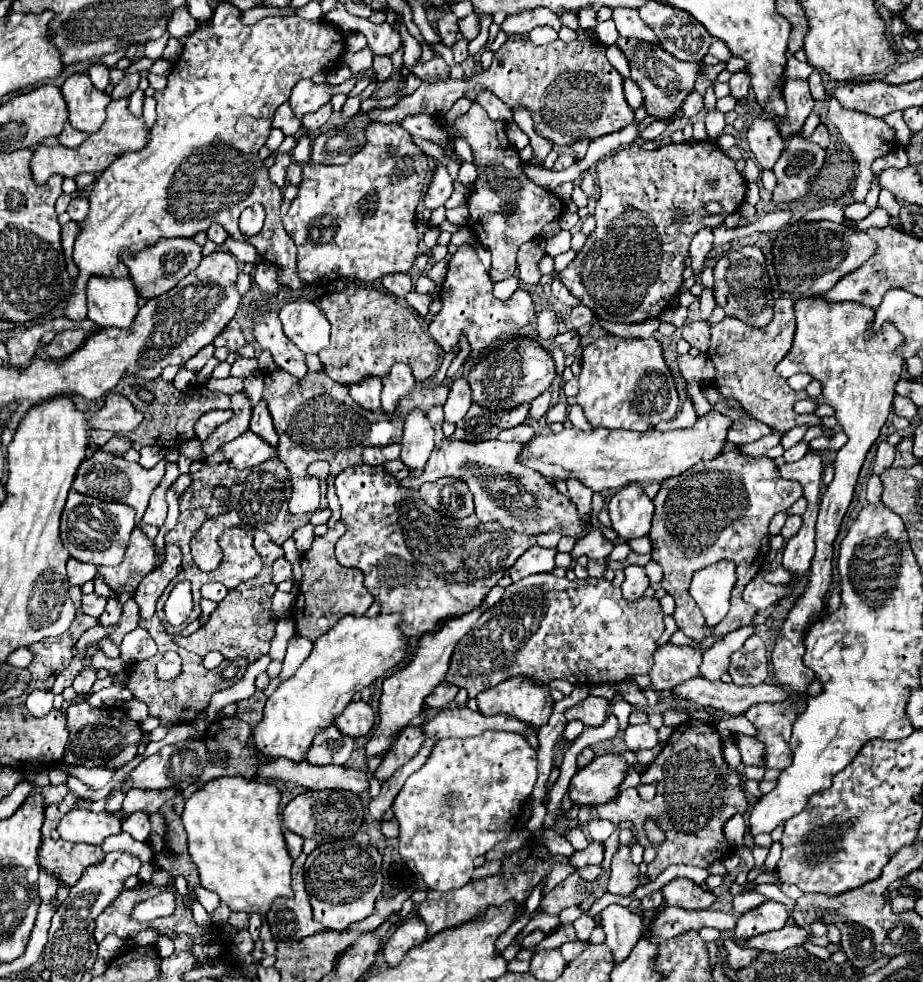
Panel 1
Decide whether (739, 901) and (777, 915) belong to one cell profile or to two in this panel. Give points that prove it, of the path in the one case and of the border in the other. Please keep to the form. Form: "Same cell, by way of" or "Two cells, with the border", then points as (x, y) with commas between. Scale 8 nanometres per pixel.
Two cells, with the border (739, 916), (746, 914), (747, 912), (753, 911), (755, 908), (761, 907), (761, 904), (764, 904), (766, 900)

